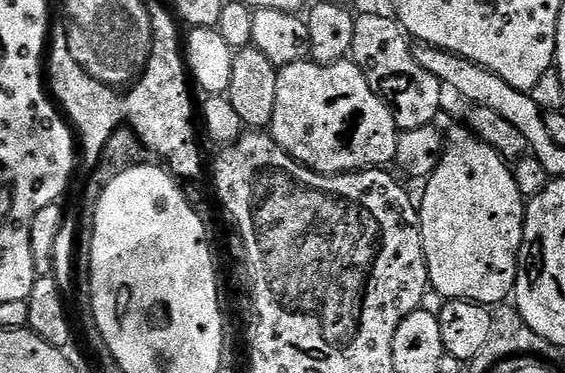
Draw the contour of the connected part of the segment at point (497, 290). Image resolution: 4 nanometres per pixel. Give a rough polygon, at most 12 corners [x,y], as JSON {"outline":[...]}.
{"outline":[[447,133],[419,197],[429,284],[497,307],[526,198],[510,162]]}

